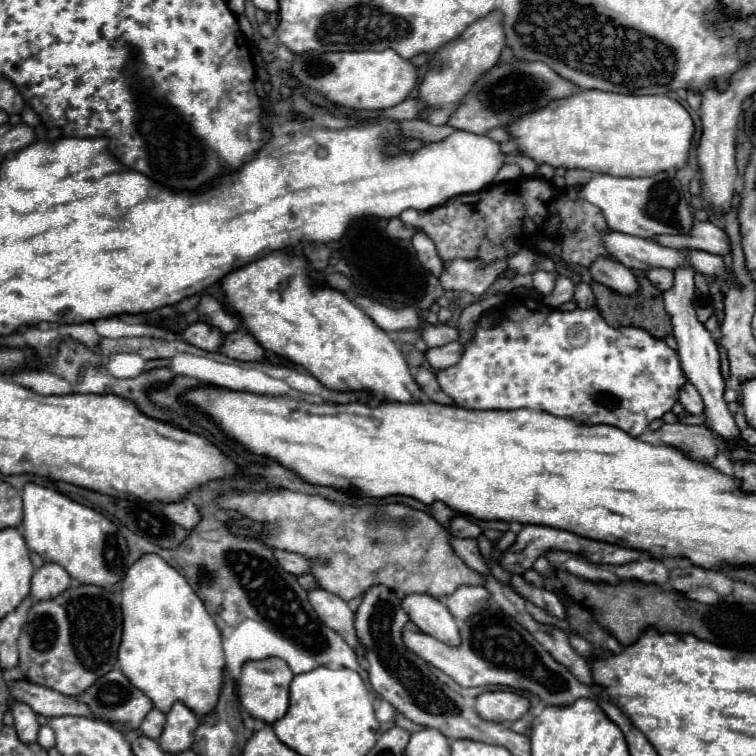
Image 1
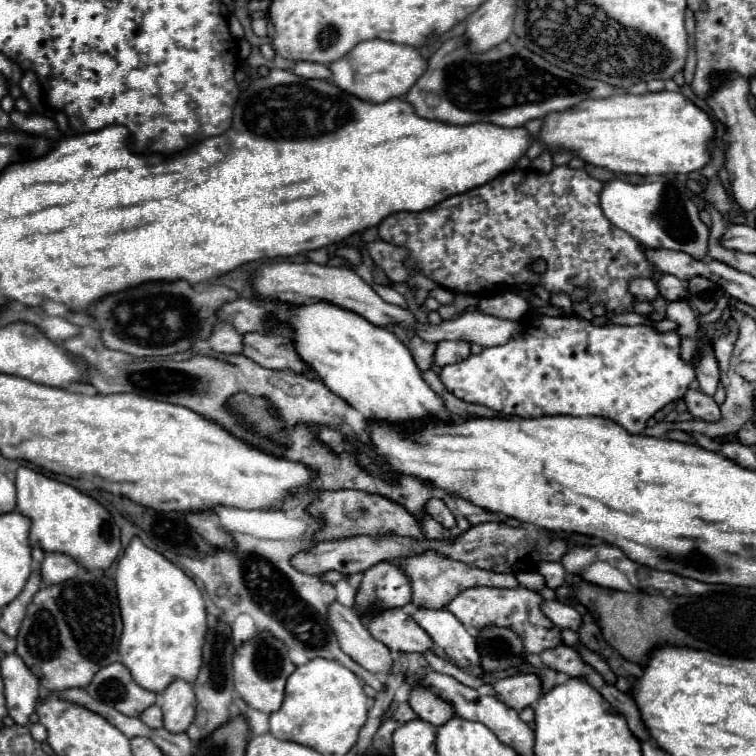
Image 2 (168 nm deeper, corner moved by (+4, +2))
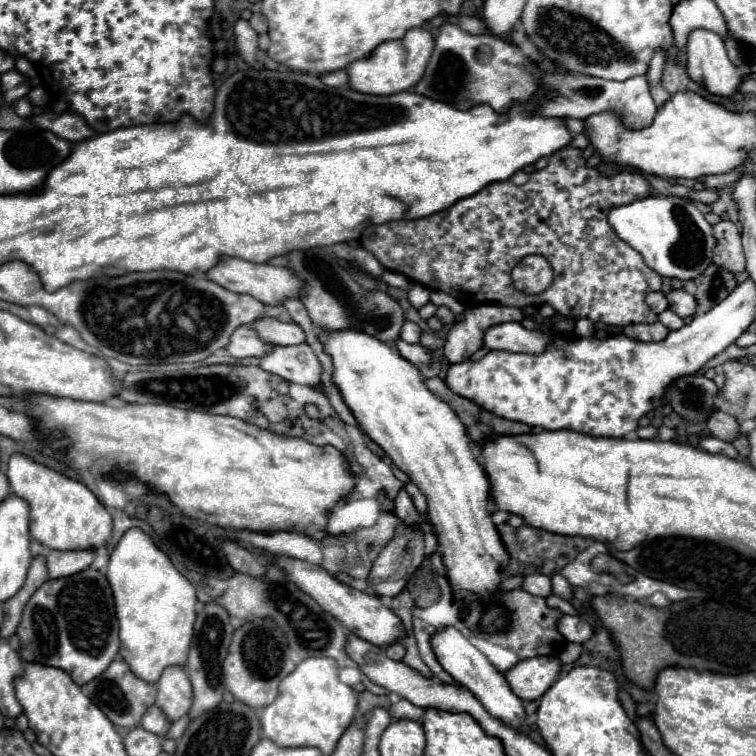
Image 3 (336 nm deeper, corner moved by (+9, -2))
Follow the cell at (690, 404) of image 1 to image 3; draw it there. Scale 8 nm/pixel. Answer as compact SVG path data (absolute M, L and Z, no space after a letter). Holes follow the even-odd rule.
M714 409L714 413L708 417L706 427L710 429L710 433L712 433L714 437L724 439L724 441L732 441L734 437L740 435L736 419L734 419L732 415L724 413L724 411L718 411L718 409Z

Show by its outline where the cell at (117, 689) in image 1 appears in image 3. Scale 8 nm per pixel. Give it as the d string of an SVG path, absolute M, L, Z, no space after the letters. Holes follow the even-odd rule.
M116 659L100 677L92 679L90 683L86 683L82 687L82 691L86 693L86 697L90 697L90 701L118 727L126 727L126 729L134 729L138 727L142 715L146 713L146 709L156 701L156 685L150 685L138 677L132 675L132 671L128 669L128 665L122 659Z

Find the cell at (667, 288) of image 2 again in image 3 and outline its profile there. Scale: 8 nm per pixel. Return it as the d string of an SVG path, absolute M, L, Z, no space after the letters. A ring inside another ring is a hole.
M672 289L670 293L666 293L666 299L670 303L670 309L678 317L682 317L682 319L694 315L694 311L696 311L696 299L694 299L694 295L686 293L684 289Z

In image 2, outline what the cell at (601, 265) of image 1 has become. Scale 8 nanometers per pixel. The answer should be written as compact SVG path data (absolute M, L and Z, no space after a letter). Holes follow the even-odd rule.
M633 279L629 289L637 301L655 301L659 297L659 289L653 279Z

